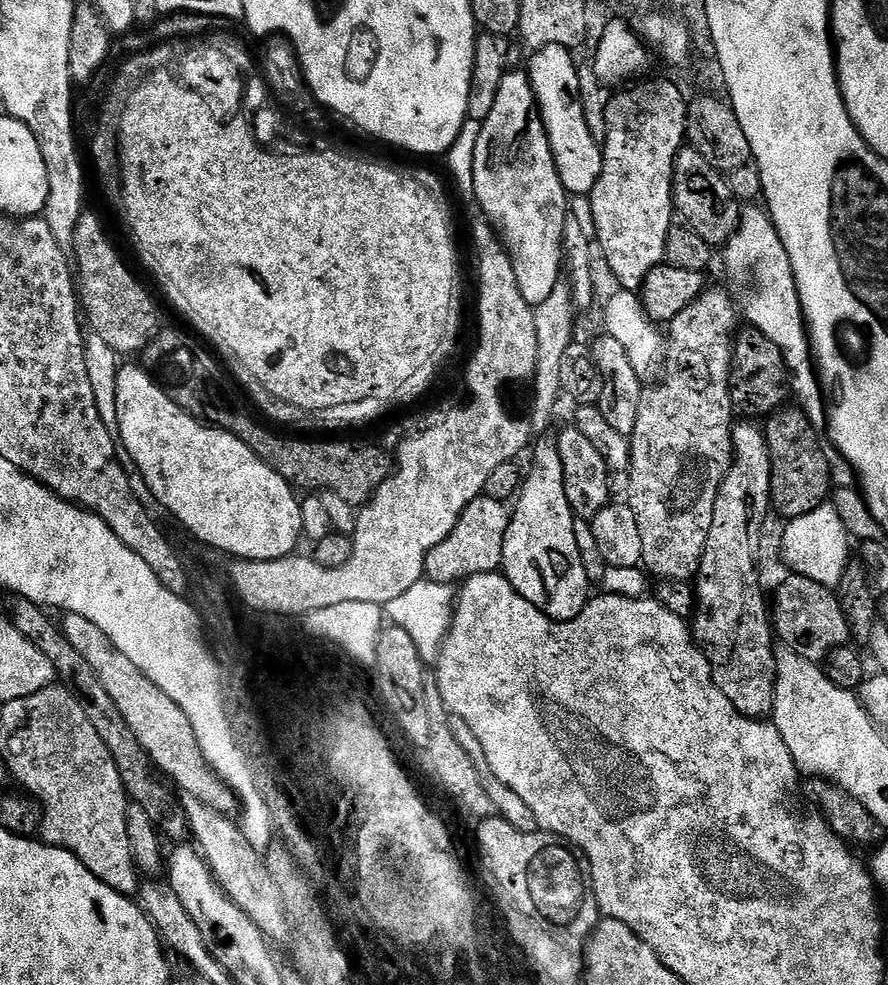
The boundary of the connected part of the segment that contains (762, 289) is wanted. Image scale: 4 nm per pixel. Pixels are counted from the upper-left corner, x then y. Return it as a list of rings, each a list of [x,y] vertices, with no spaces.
[[[748,206],[741,211],[736,231],[728,237],[727,244],[723,245],[724,272],[732,283],[730,292],[743,319],[745,316],[747,323],[757,328],[779,350],[790,377],[791,395],[800,399],[799,407],[806,414],[813,430],[820,434],[826,428],[826,400],[814,367],[804,307],[800,304],[796,279],[782,238],[776,232],[768,212],[763,207],[756,207],[760,206]]]

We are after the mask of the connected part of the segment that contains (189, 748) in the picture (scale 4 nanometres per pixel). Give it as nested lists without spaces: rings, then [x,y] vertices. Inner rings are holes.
[[[67,613],[63,618],[65,619],[64,622],[62,620],[64,637],[70,642],[70,646],[74,646],[74,650],[78,650],[78,654],[82,654],[82,658],[94,668],[94,674],[98,674],[99,681],[106,688],[106,694],[110,694],[114,706],[118,706],[118,714],[126,718],[126,726],[134,730],[134,736],[144,747],[145,757],[151,763],[153,760],[181,788],[181,793],[198,798],[203,804],[210,802],[210,807],[214,808],[212,780],[217,775],[203,757],[194,729],[183,710],[145,676],[142,670],[132,665],[131,660],[115,648],[98,626],[88,622],[80,614]]]

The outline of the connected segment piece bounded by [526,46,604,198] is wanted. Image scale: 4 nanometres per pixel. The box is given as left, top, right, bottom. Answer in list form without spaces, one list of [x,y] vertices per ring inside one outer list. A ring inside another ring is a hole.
[[[542,46],[531,53],[532,61],[526,65],[528,81],[532,83],[532,89],[536,95],[536,105],[540,107],[540,116],[544,119],[544,129],[548,135],[548,141],[554,154],[554,162],[558,170],[558,178],[562,182],[564,191],[569,197],[587,197],[598,182],[602,174],[602,162],[604,153],[601,145],[592,137],[592,128],[588,125],[588,116],[584,113],[584,100],[580,97],[580,72],[576,69],[576,60],[569,49],[562,46]]]

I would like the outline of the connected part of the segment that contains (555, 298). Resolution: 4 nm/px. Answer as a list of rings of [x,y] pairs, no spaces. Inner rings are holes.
[[[561,280],[554,286],[553,293],[546,301],[535,305],[533,309],[535,336],[537,340],[535,372],[532,379],[534,398],[528,424],[531,433],[536,436],[545,435],[545,432],[554,416],[559,396],[562,396],[561,362],[566,350],[574,342],[574,316],[576,308],[572,300],[572,291],[567,281]]]

